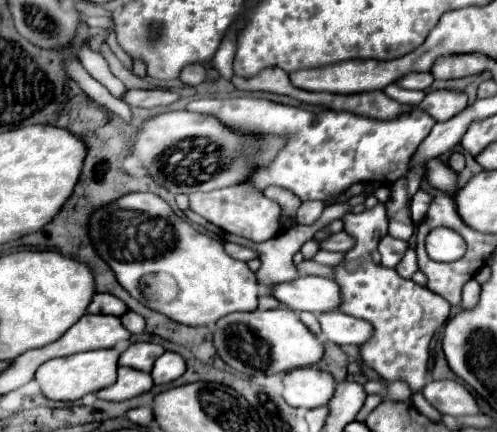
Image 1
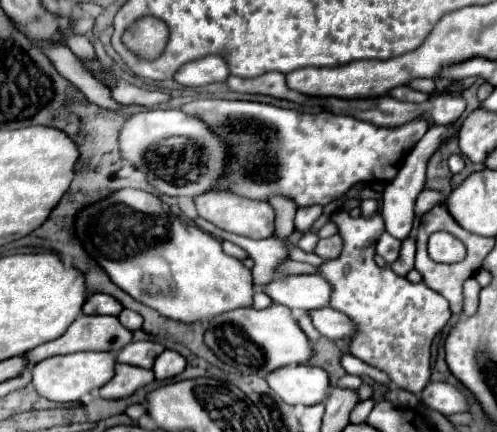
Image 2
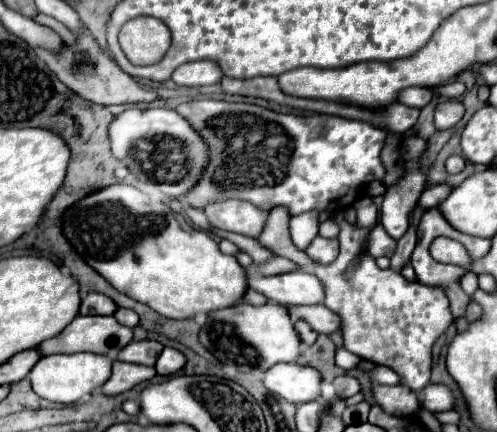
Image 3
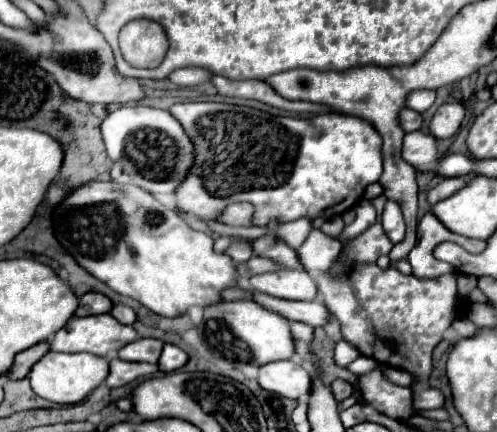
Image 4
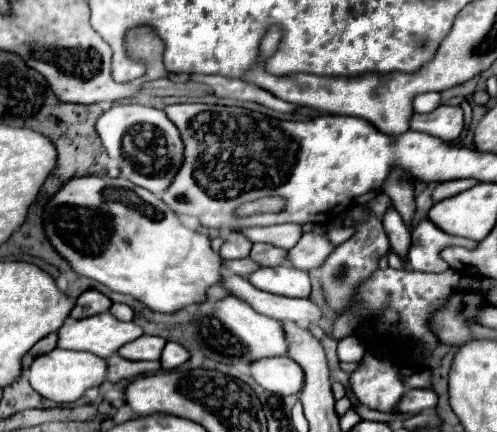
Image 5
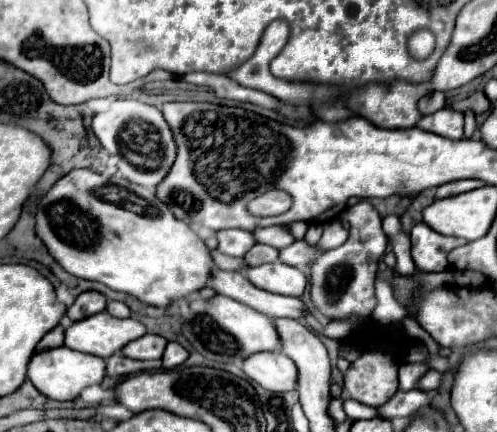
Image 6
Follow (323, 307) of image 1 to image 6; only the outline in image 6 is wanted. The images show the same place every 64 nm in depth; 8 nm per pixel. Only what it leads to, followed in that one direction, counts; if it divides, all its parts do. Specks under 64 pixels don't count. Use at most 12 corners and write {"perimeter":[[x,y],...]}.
{"perimeter":[[284,262],[248,268],[256,288],[302,296],[308,278]]}

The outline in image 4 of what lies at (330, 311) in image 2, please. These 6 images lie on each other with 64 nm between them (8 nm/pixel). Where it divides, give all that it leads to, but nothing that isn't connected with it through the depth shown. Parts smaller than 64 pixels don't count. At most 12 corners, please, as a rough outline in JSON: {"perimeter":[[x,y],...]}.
{"perimeter":[[254,292],[254,302],[288,318],[322,328],[330,312],[322,302],[280,300]]}

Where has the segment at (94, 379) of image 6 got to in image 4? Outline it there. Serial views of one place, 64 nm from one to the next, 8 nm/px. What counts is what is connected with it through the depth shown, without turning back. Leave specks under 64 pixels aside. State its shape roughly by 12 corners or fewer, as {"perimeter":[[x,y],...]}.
{"perimeter":[[48,352],[28,374],[32,390],[78,404],[108,376],[94,354]]}

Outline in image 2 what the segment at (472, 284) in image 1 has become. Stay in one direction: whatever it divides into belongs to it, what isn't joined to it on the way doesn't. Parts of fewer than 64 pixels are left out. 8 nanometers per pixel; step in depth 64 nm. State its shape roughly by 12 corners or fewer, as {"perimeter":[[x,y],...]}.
{"perimeter":[[474,278],[464,282],[464,316],[478,310],[480,284]]}

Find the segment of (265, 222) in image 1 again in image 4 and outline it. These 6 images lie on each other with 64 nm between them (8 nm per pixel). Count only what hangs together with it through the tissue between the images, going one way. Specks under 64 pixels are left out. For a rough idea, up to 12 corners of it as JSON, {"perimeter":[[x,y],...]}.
{"perimeter":[[228,204],[216,222],[226,226],[254,226],[252,204]]}

